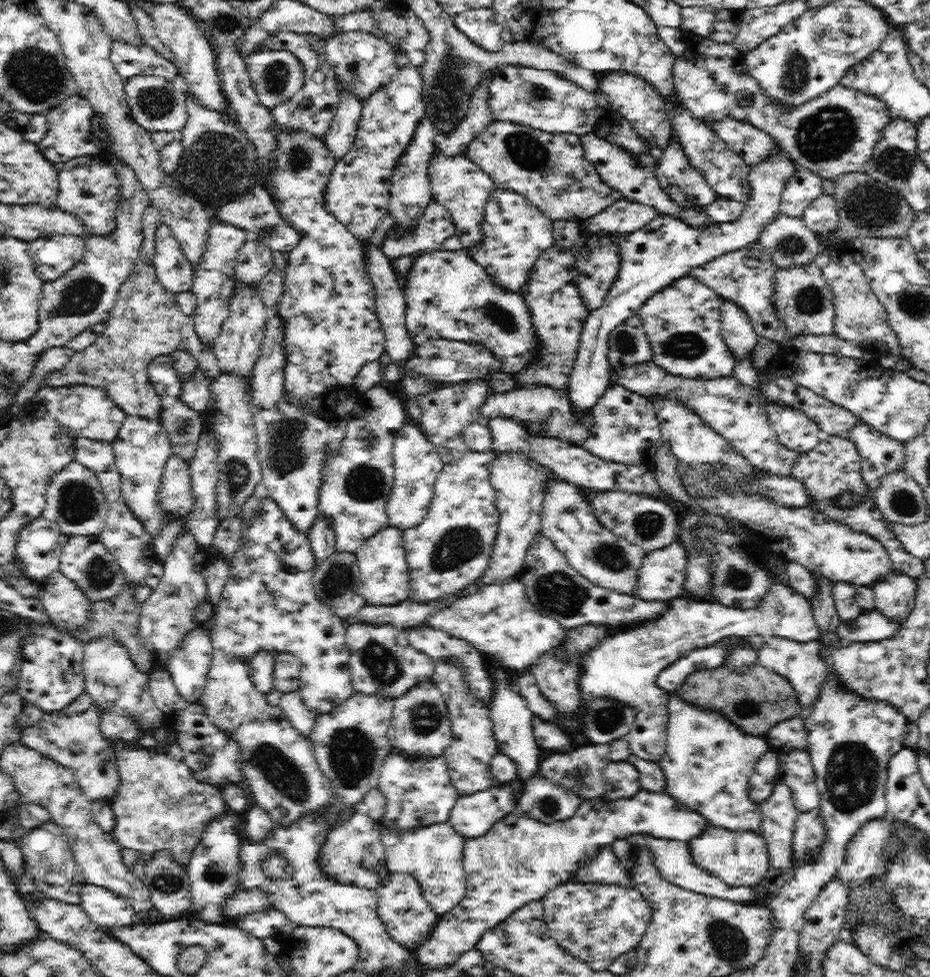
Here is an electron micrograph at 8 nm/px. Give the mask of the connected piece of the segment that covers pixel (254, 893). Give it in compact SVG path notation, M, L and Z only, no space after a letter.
M240 889L230 896L222 907L224 916L233 921L244 914L268 910L269 907L274 907L274 903L270 903L268 895L262 889Z

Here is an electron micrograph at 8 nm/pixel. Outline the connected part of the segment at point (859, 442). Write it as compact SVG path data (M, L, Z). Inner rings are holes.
M858 422L844 436L850 439L862 459L863 481L867 485L867 498L873 499L873 491L886 474L904 470L904 443L879 433L873 426Z

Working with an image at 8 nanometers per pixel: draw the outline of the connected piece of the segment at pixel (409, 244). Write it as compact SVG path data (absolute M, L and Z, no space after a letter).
M432 200L411 228L410 234L404 233L402 238L393 238L390 229L379 250L388 258L405 257L415 252L436 251L446 239L454 237L456 231L450 211L438 201Z

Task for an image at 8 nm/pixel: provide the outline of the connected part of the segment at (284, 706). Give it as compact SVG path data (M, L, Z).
M298 691L283 693L279 707L288 717L290 725L300 735L306 737L306 739L311 739L318 715L306 707L300 693Z

